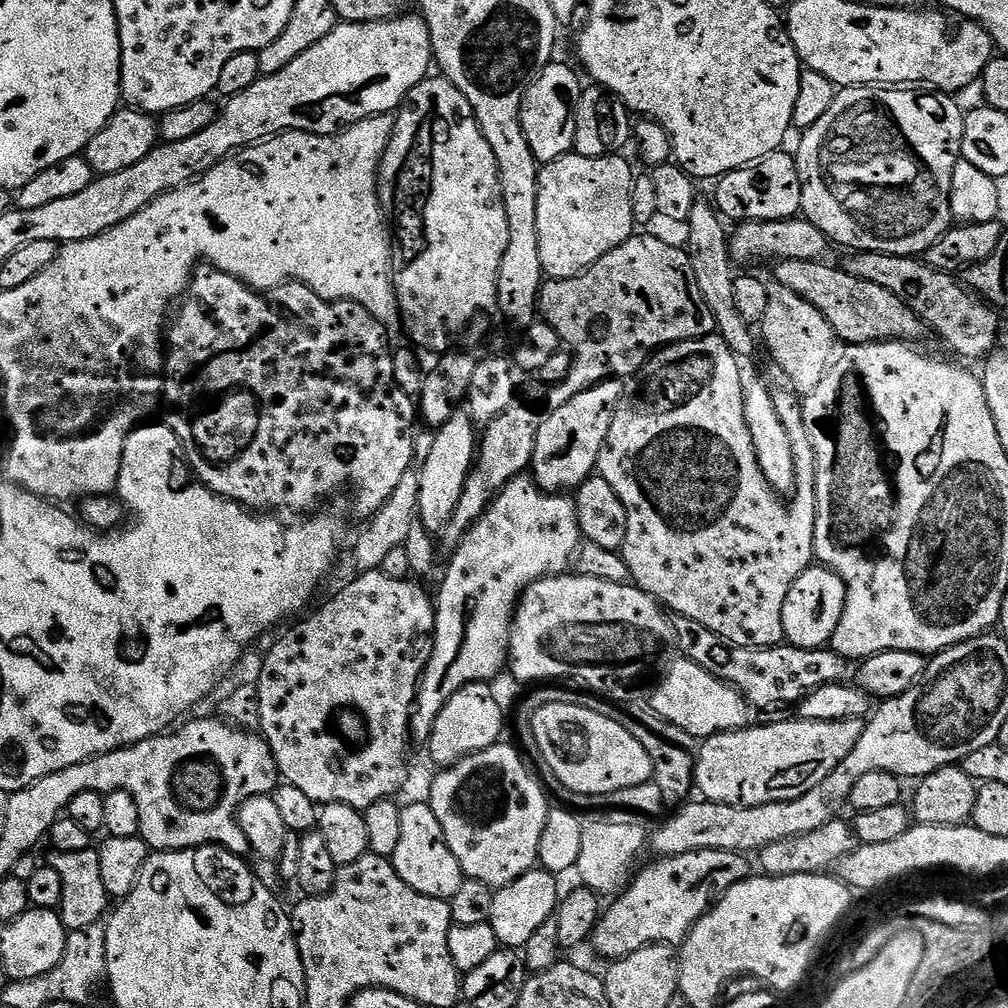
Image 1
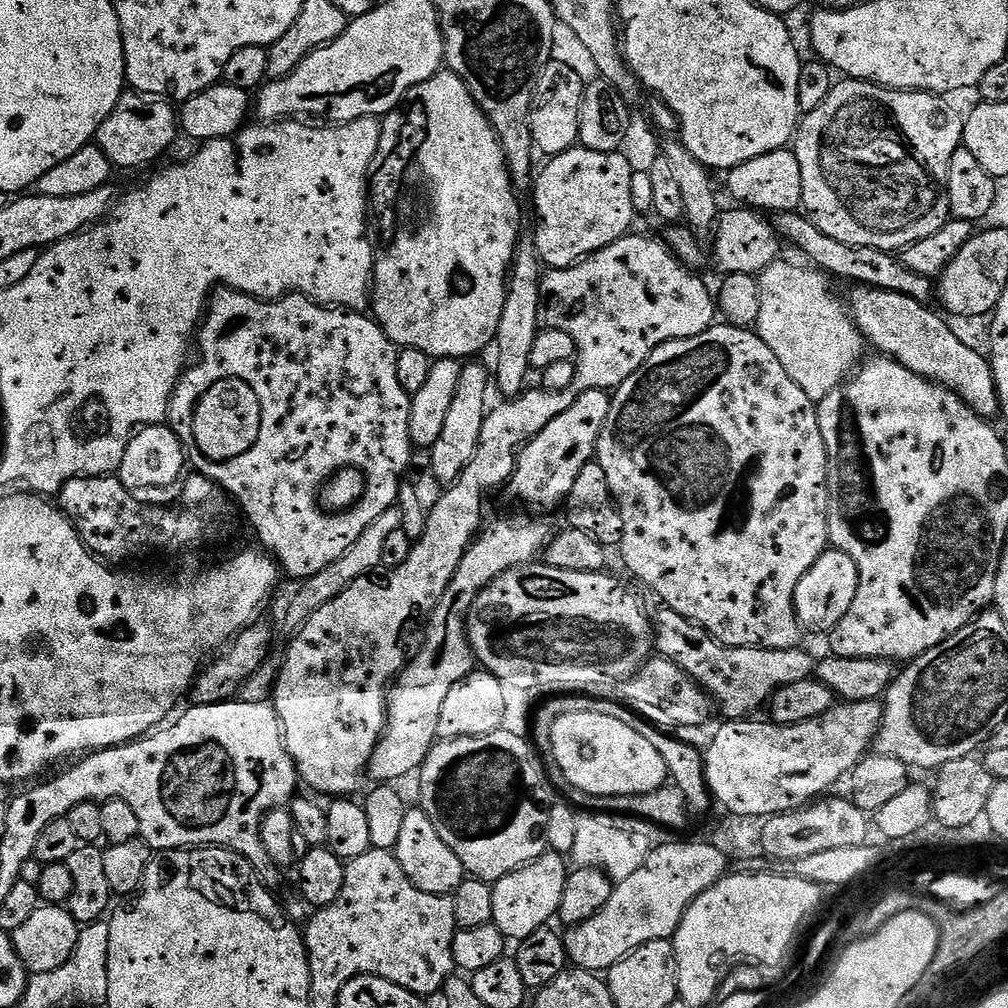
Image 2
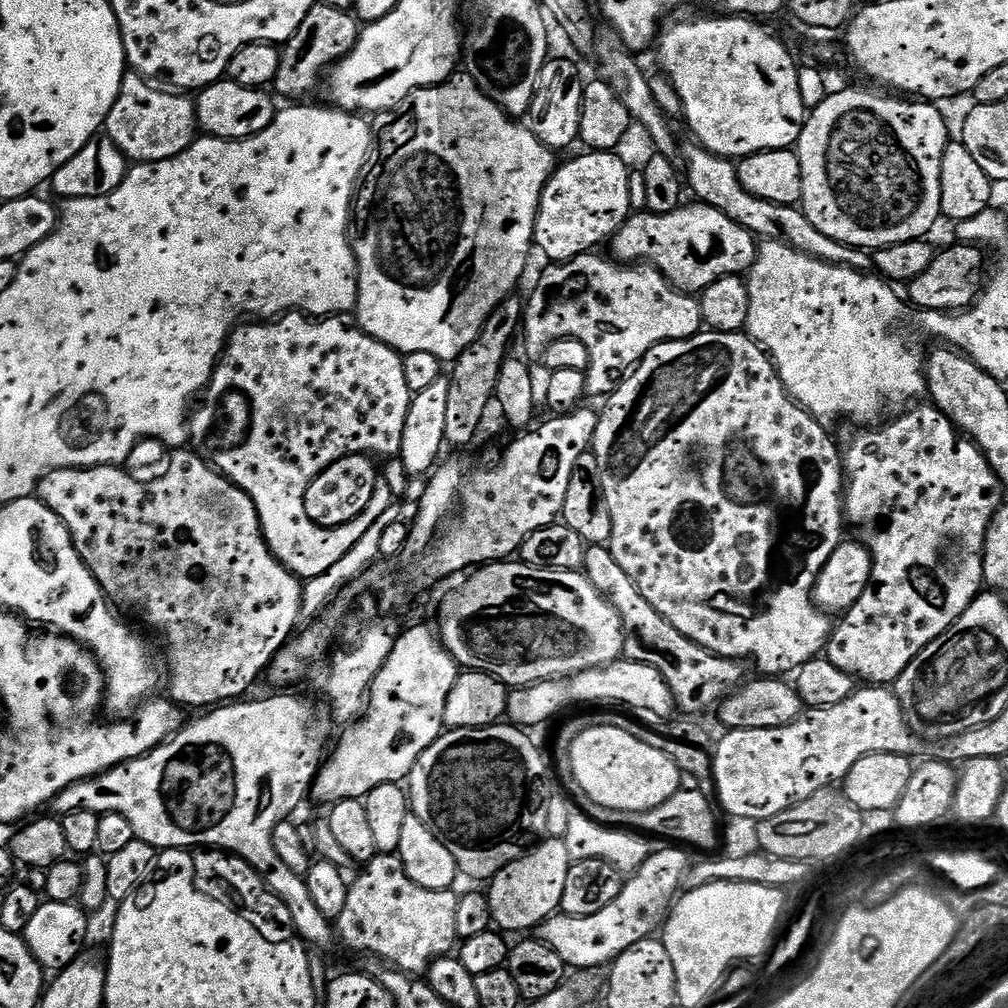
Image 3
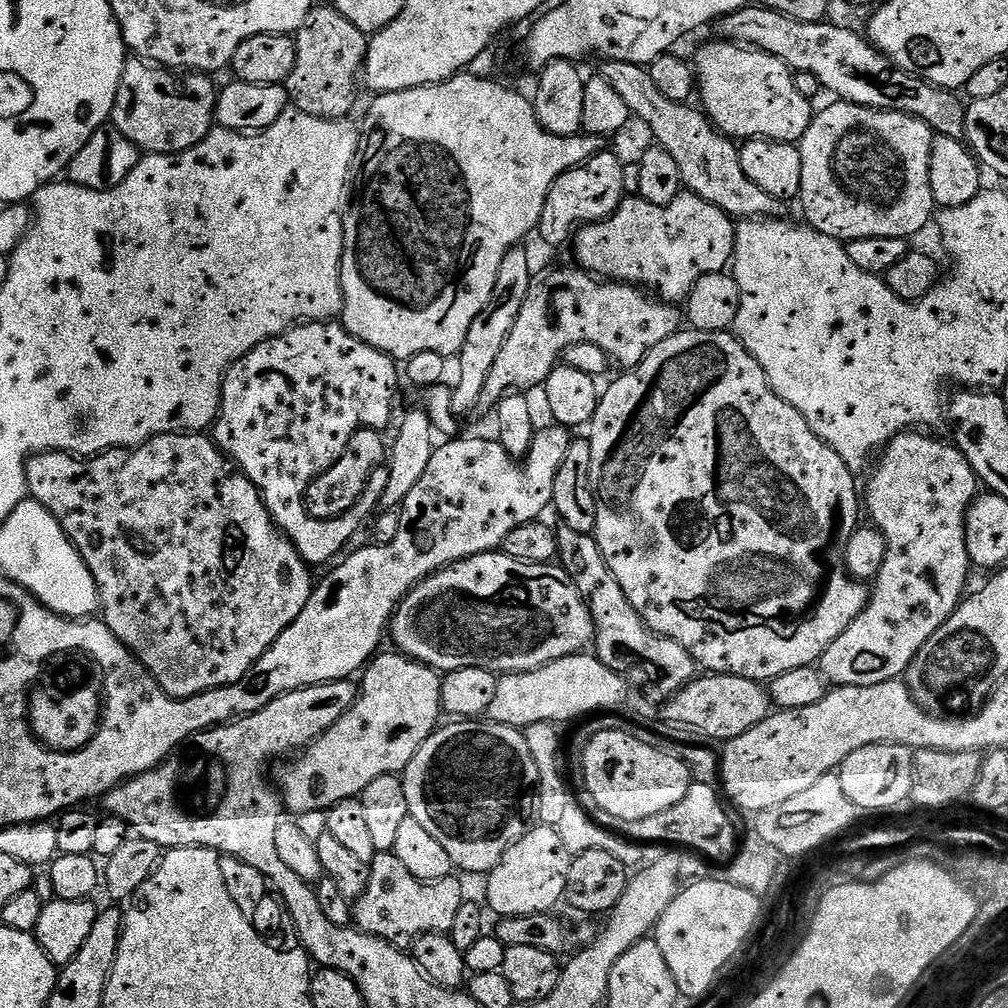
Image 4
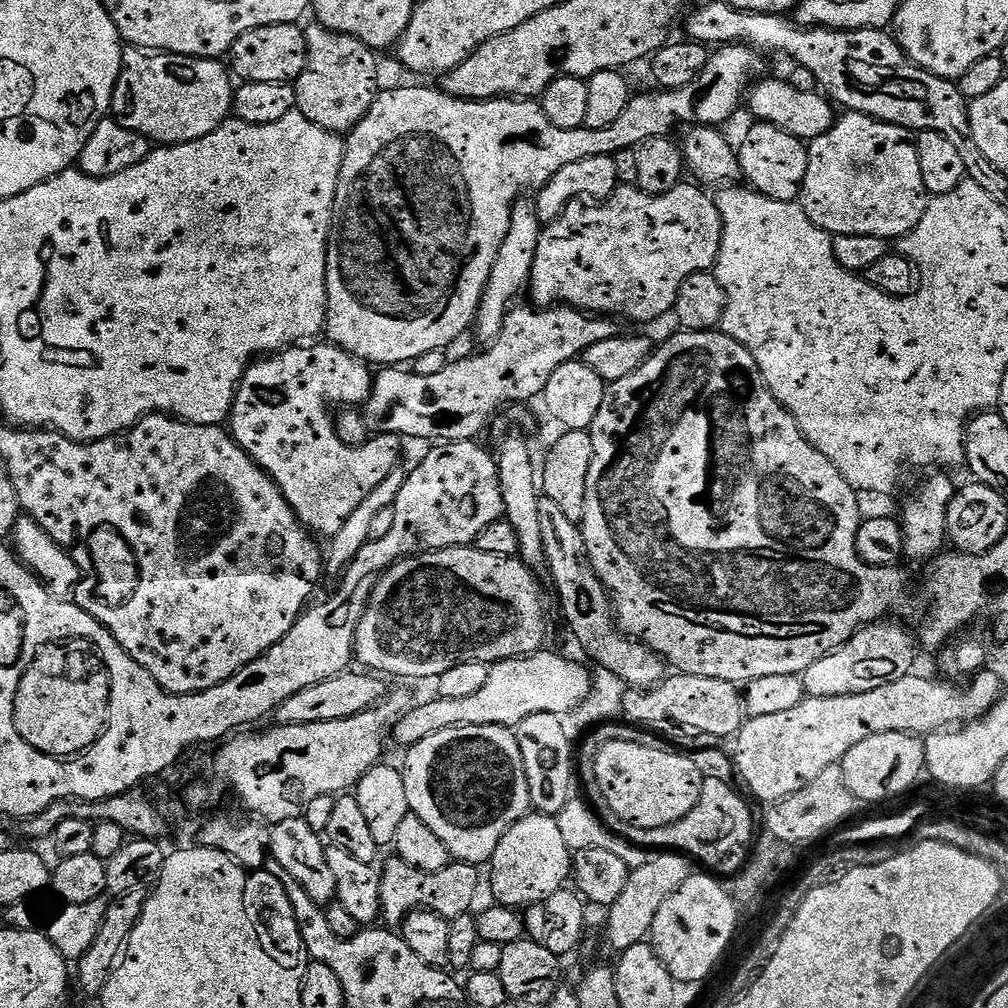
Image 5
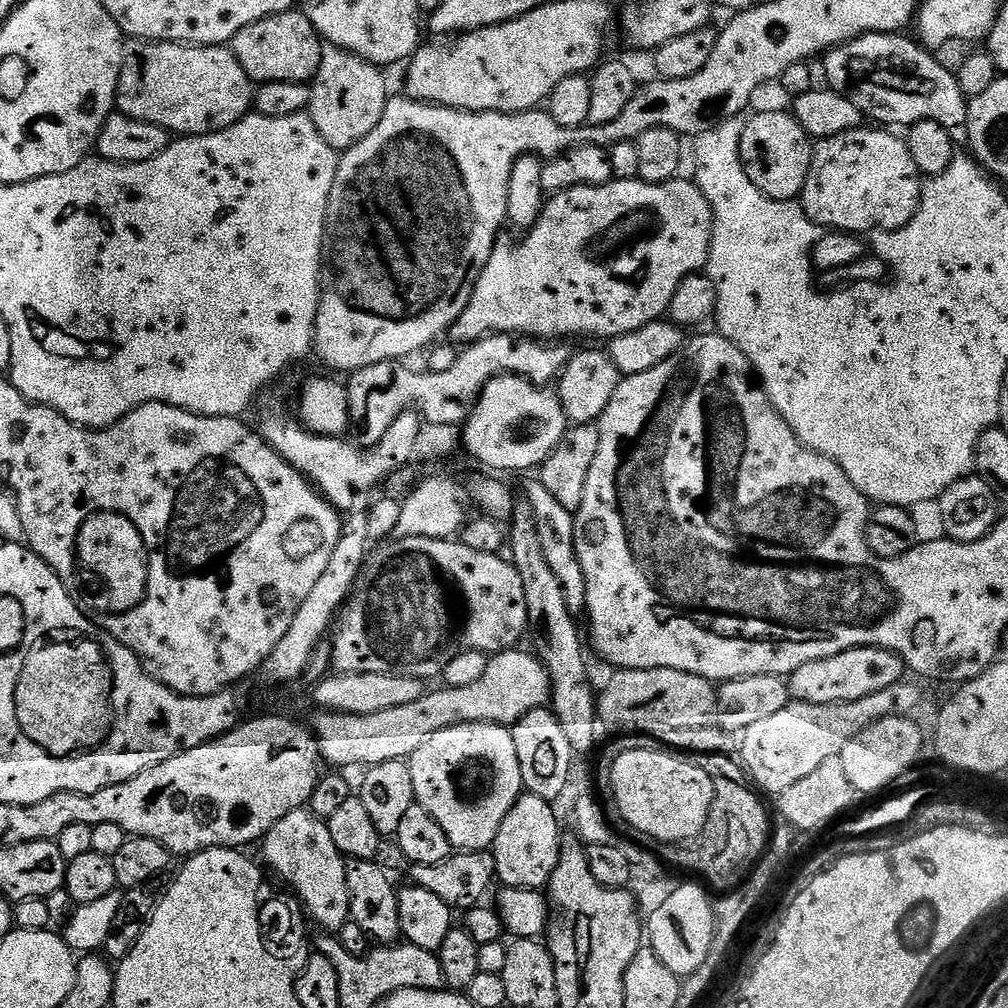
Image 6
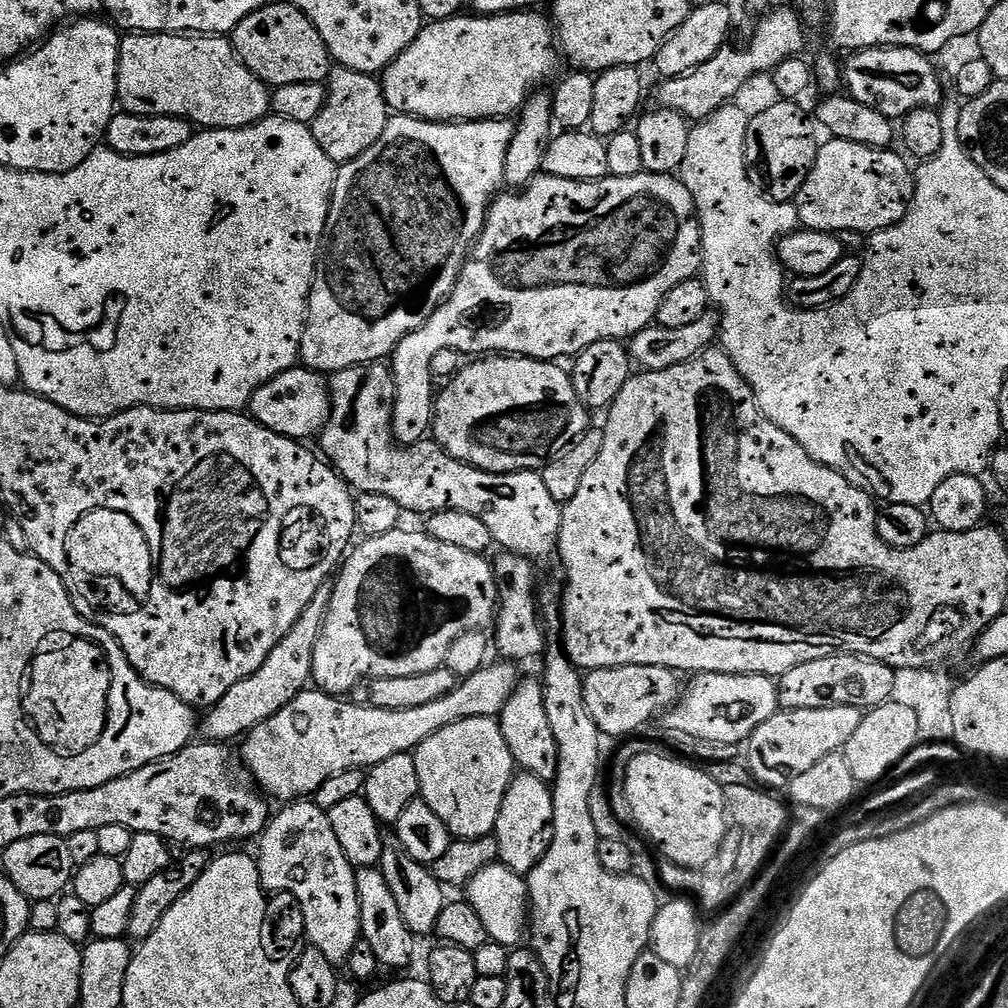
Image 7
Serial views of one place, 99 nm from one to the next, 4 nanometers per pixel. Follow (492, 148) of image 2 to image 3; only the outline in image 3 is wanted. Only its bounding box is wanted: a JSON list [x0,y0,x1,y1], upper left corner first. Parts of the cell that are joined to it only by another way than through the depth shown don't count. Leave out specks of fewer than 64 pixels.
[351,74,558,362]

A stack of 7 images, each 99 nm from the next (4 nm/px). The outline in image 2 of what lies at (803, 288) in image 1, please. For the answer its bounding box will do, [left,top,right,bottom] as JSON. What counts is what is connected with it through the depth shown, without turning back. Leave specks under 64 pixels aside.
[850,287,1000,418]

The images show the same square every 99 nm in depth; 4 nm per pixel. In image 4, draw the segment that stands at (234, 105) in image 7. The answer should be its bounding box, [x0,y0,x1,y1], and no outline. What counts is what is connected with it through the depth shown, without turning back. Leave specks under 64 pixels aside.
[110,58,217,156]

